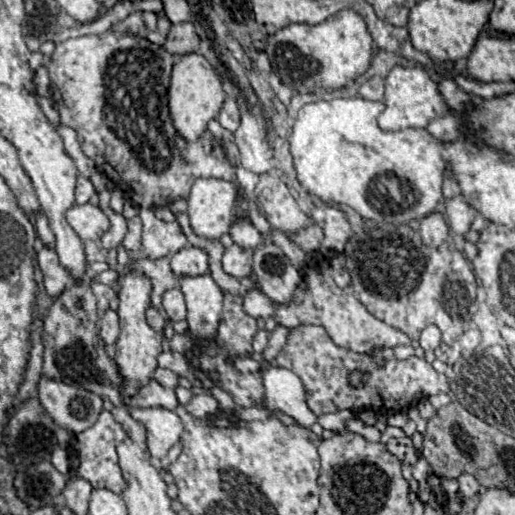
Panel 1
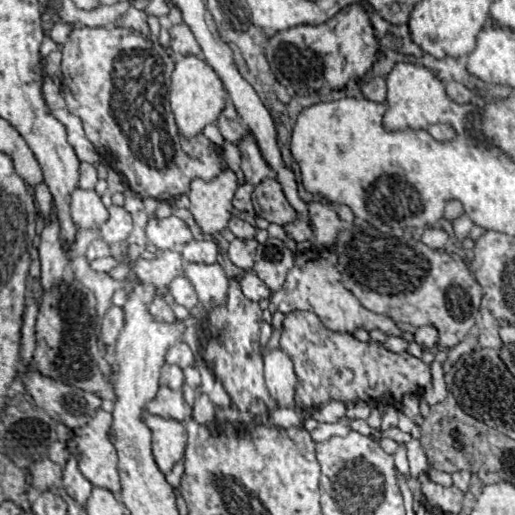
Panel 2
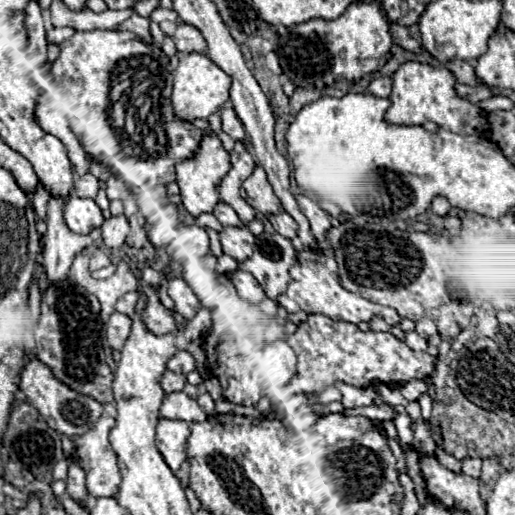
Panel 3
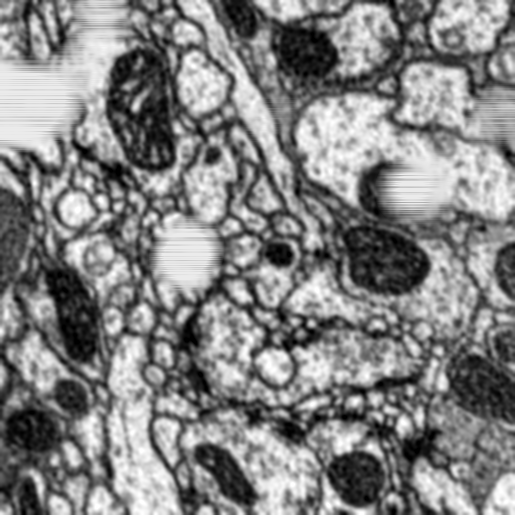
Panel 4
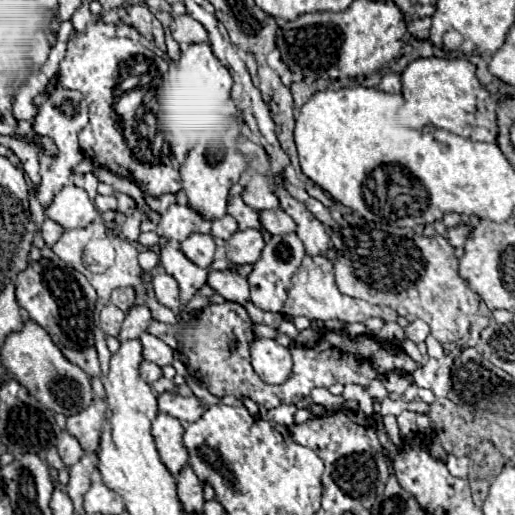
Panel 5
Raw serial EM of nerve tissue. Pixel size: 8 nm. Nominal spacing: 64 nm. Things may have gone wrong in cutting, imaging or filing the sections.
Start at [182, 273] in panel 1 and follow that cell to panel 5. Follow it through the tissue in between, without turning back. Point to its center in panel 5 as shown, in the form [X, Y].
[201, 249]

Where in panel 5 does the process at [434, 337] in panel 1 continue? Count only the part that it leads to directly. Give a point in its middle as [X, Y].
[418, 331]

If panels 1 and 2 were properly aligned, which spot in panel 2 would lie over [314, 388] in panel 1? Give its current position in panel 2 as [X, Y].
[307, 378]

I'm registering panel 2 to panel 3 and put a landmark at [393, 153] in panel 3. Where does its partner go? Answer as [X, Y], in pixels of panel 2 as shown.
[402, 158]

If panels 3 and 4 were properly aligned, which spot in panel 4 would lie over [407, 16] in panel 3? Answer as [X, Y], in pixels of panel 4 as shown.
[410, 15]

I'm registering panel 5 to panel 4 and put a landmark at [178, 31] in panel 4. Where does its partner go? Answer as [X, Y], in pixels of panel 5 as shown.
[178, 31]

